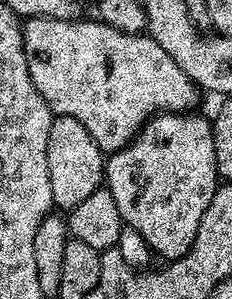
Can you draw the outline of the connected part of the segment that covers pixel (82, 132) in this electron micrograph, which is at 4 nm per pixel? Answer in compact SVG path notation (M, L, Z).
M57 115L52 124L52 132L48 132L48 180L52 180L52 200L59 211L69 212L81 204L92 192L96 192L104 182L104 155L102 149L88 136L88 128L80 124L80 120L72 120L72 116Z

